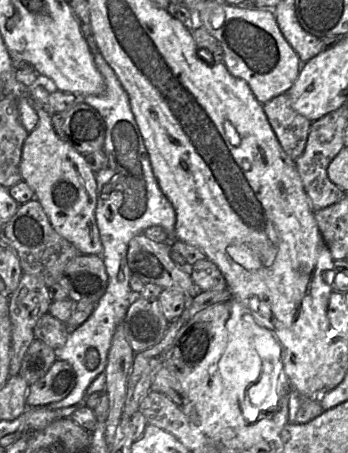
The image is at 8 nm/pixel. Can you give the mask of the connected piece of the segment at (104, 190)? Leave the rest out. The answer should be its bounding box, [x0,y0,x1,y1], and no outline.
[47,49,176,426]

